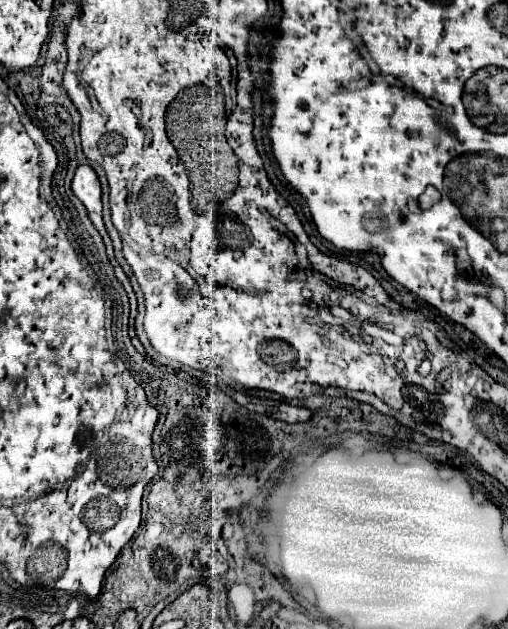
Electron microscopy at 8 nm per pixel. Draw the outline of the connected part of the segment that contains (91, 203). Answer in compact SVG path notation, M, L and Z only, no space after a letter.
M80 165L76 169L76 175L72 179L72 193L84 203L86 211L88 211L88 217L90 221L94 223L94 227L98 229L104 245L106 245L106 253L110 255L112 253L112 241L104 229L104 223L102 223L102 201L100 201L100 183L98 183L98 177L96 173L92 171L90 165Z

